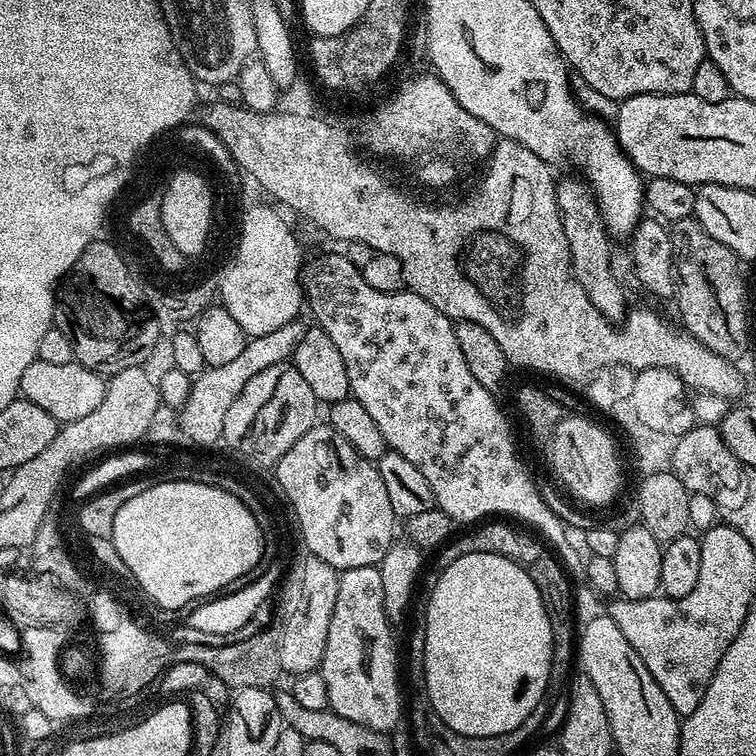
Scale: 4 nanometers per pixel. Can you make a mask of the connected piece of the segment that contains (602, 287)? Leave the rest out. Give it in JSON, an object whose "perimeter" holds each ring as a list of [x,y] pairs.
{"perimeter":[[[583,179],[560,180],[556,185],[556,205],[562,218],[562,230],[566,230],[566,242],[570,246],[572,276],[586,290],[590,302],[609,320],[616,322],[625,315],[629,297],[613,277],[610,270],[610,254],[614,247],[604,226],[604,218],[596,205],[596,197]]]}

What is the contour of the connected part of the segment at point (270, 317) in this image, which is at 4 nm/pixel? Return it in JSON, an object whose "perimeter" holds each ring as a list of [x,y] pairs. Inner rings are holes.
{"perimeter":[[[269,206],[252,208],[248,213],[245,211],[238,227],[240,240],[237,252],[223,276],[219,277],[218,300],[227,312],[234,314],[234,322],[242,326],[245,337],[251,338],[270,334],[272,330],[278,330],[278,326],[286,326],[301,315],[300,307],[303,309],[306,304],[306,293],[300,287],[302,255],[300,256],[300,244],[292,233],[293,225],[278,218]]]}

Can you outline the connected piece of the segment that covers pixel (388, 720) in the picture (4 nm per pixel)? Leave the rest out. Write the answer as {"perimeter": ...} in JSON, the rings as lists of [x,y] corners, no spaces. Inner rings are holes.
{"perimeter":[[[358,566],[345,572],[340,572],[338,582],[338,599],[334,601],[334,618],[330,618],[330,634],[326,634],[326,654],[322,654],[319,672],[322,682],[326,682],[326,698],[328,708],[334,714],[342,714],[342,718],[350,718],[350,722],[358,722],[358,726],[370,726],[370,730],[378,730],[385,734],[391,733],[391,728],[400,720],[400,668],[396,665],[396,640],[392,637],[393,621],[388,619],[384,595],[382,594],[382,574],[379,567]]]}

